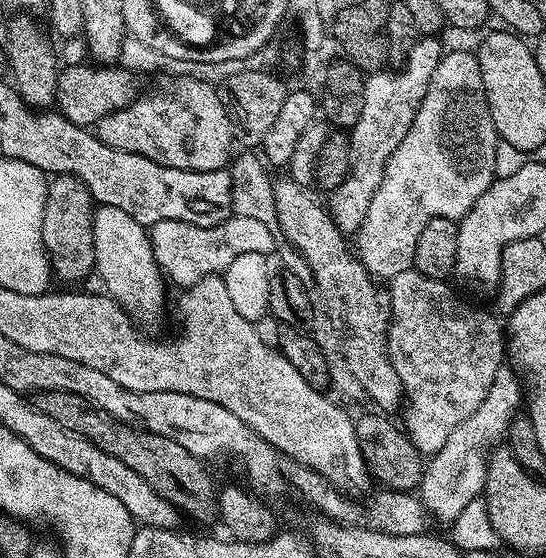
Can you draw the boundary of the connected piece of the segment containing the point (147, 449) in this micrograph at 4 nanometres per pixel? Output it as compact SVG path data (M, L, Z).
M43 390L37 395L36 405L40 412L46 412L57 423L73 433L86 437L104 452L116 456L129 468L138 472L166 501L170 501L183 515L191 514L198 522L215 521L216 485L214 478L206 471L207 463L192 456L184 444L176 444L168 436L153 434L129 422L113 418L107 410L92 405L84 396L59 390Z

